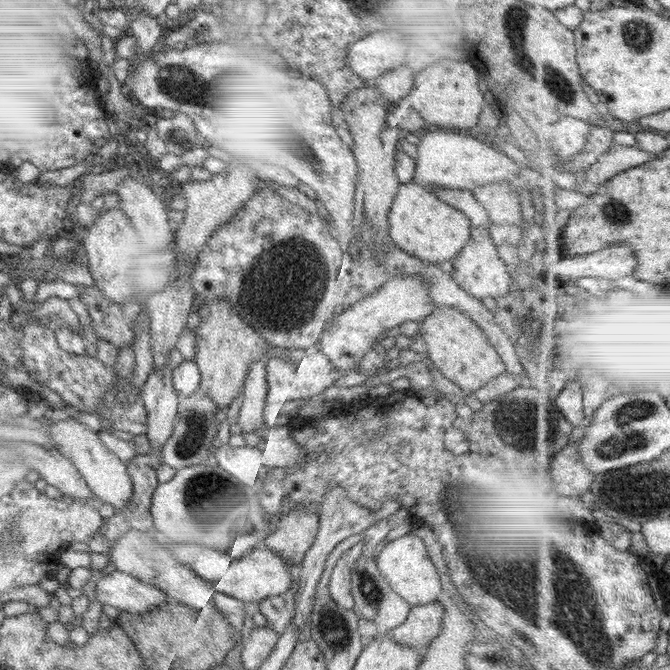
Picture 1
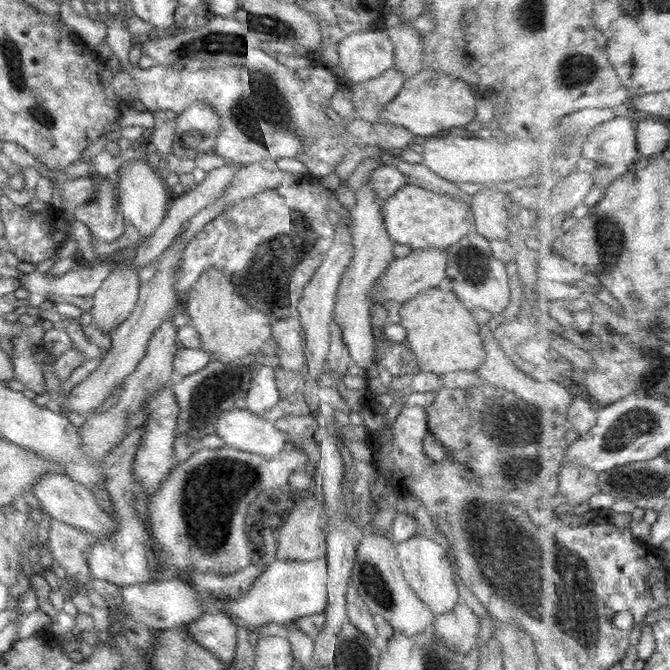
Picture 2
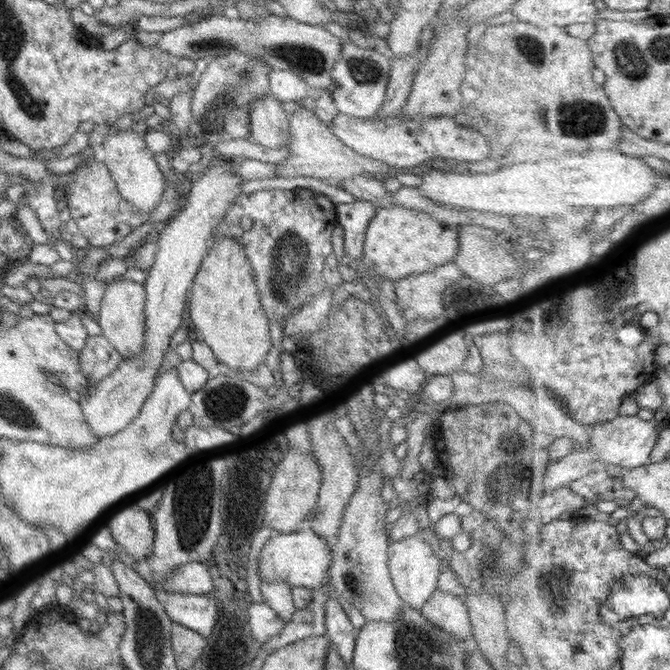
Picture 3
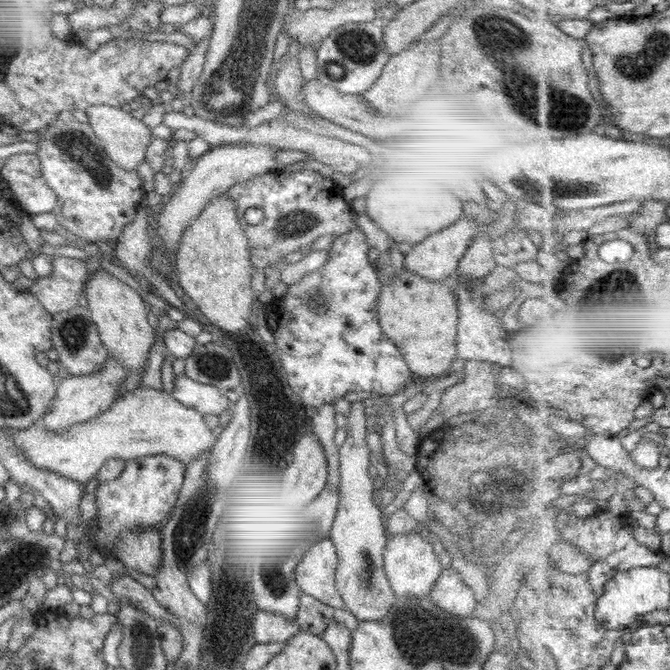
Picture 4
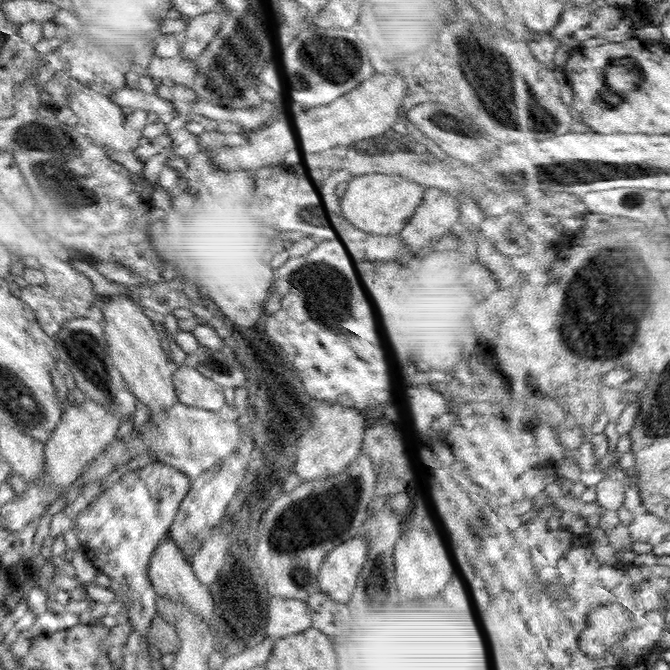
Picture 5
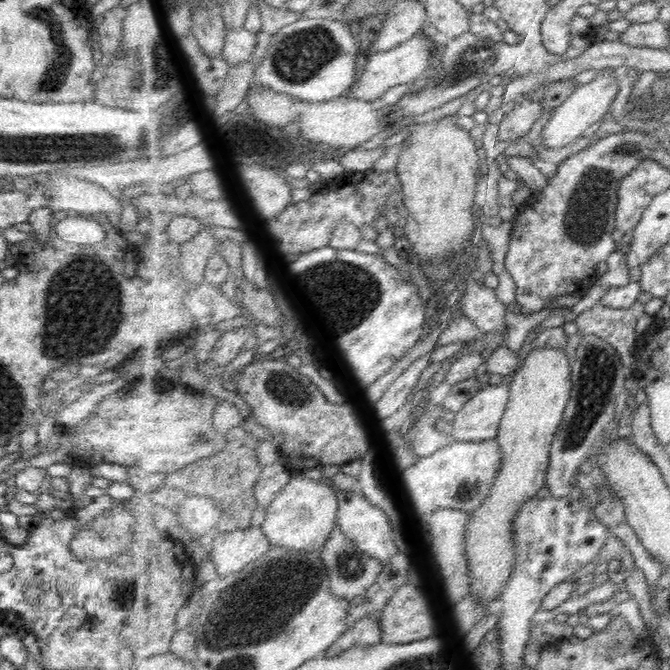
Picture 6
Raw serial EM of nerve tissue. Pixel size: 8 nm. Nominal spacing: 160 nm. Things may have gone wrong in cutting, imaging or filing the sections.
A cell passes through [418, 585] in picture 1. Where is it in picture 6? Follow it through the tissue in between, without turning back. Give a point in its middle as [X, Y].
[302, 516]

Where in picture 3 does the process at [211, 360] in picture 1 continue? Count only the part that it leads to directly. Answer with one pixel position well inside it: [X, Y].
[224, 307]

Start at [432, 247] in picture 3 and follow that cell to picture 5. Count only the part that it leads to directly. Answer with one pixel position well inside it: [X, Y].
[380, 205]

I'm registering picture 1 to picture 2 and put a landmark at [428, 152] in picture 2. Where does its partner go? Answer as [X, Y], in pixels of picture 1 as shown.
[430, 146]

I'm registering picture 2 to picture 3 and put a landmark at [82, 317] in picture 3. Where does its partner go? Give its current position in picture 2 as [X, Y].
[67, 319]

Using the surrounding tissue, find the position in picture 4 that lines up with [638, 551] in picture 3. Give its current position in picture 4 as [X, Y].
[648, 548]

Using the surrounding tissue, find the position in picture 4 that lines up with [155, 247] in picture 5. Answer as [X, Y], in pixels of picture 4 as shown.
[147, 239]

